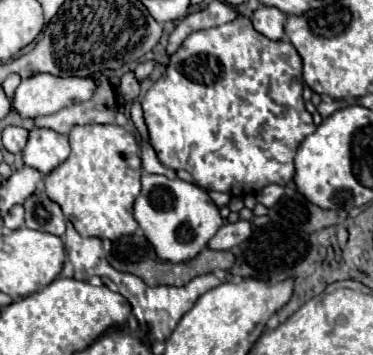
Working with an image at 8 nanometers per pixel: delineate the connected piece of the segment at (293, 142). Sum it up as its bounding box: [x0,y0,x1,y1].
[142,16,316,196]

